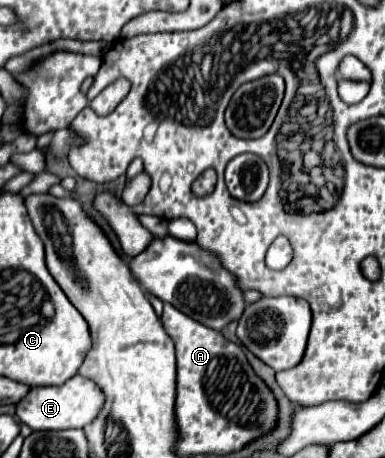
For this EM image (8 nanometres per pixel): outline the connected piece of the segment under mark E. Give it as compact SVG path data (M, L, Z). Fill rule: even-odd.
M73 376L61 386L39 386L31 388L29 394L17 404L17 416L31 430L67 430L67 428L85 428L91 424L105 404L105 394L95 382L83 376Z

